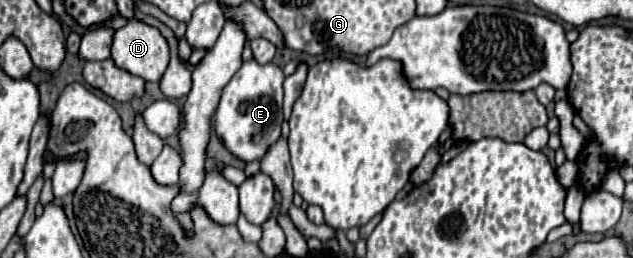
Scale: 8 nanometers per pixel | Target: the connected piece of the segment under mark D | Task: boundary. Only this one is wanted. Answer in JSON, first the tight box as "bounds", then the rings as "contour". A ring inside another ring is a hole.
{"bounds":[112,19,170,83],"contour":[[[134,19],[134,21],[128,21],[126,27],[116,31],[114,45],[112,45],[112,59],[120,69],[124,69],[136,77],[142,77],[144,81],[156,81],[158,83],[158,81],[162,81],[162,75],[170,63],[168,41],[162,37],[162,33],[158,29],[144,25],[144,23]]]}

